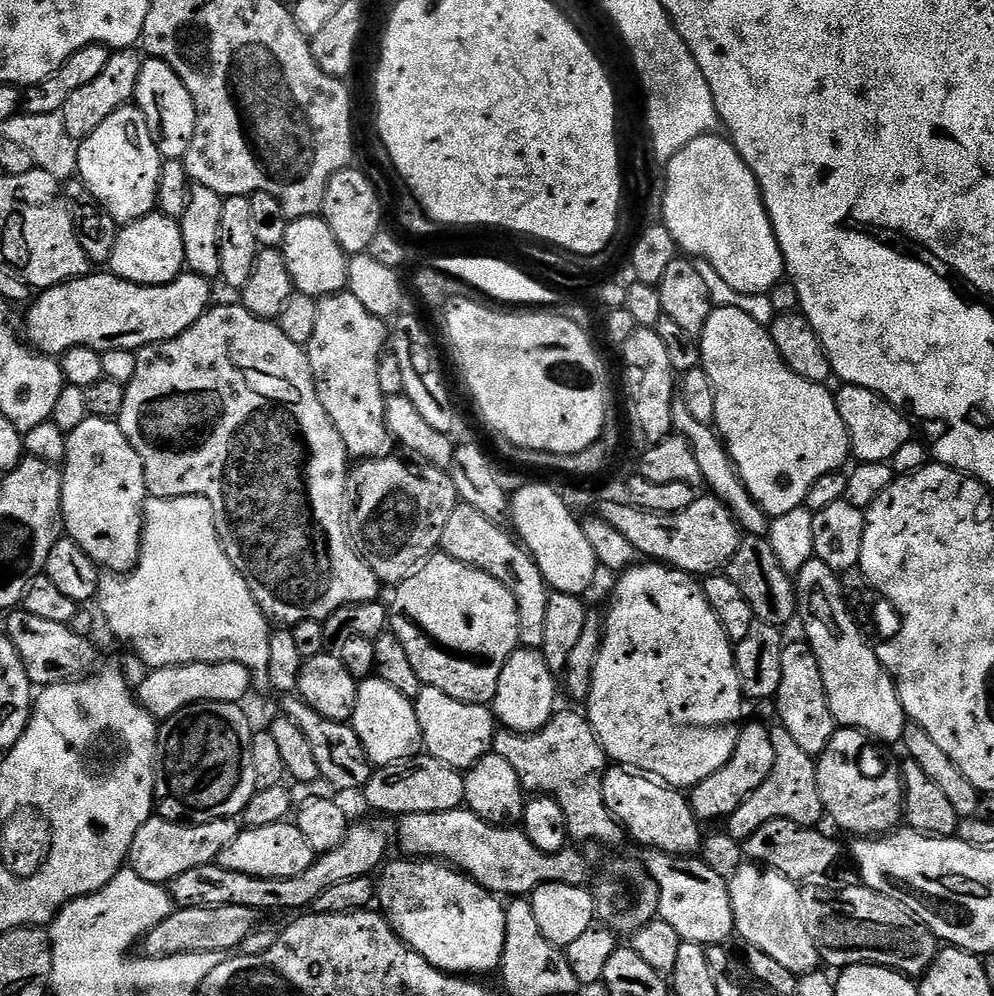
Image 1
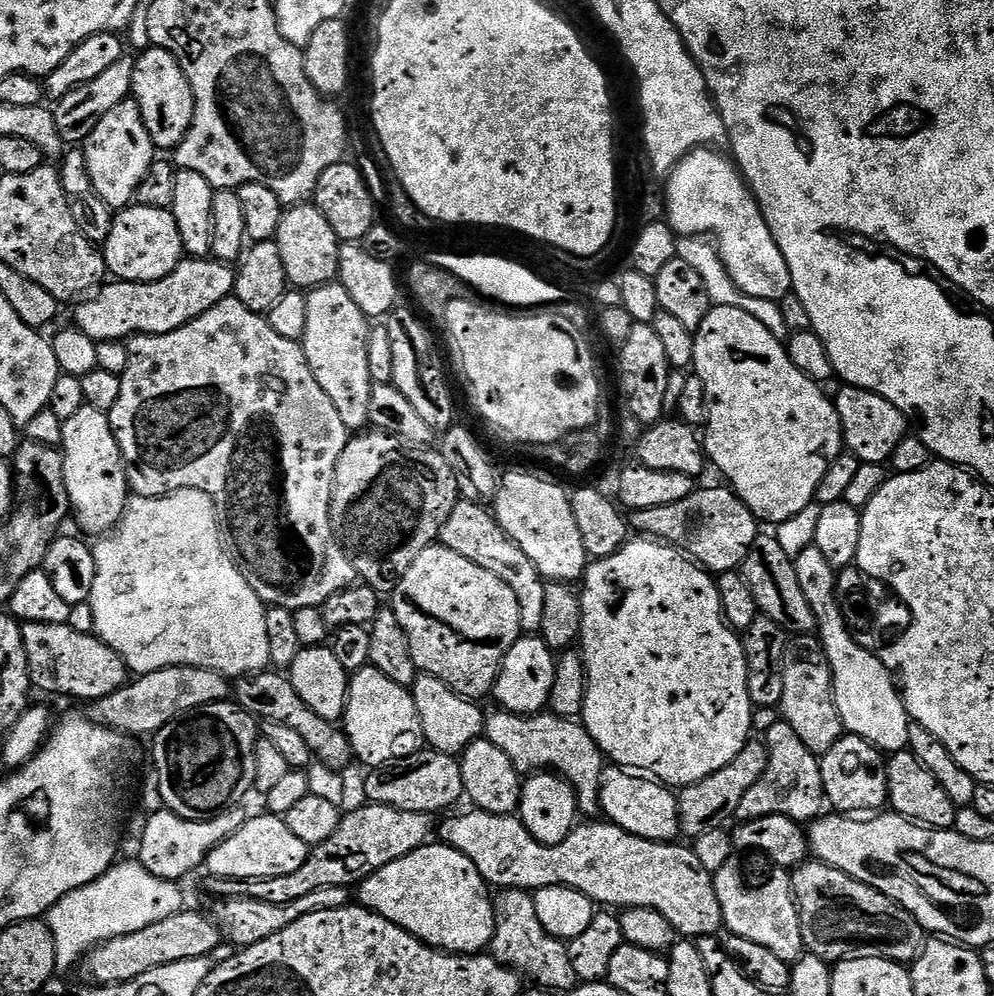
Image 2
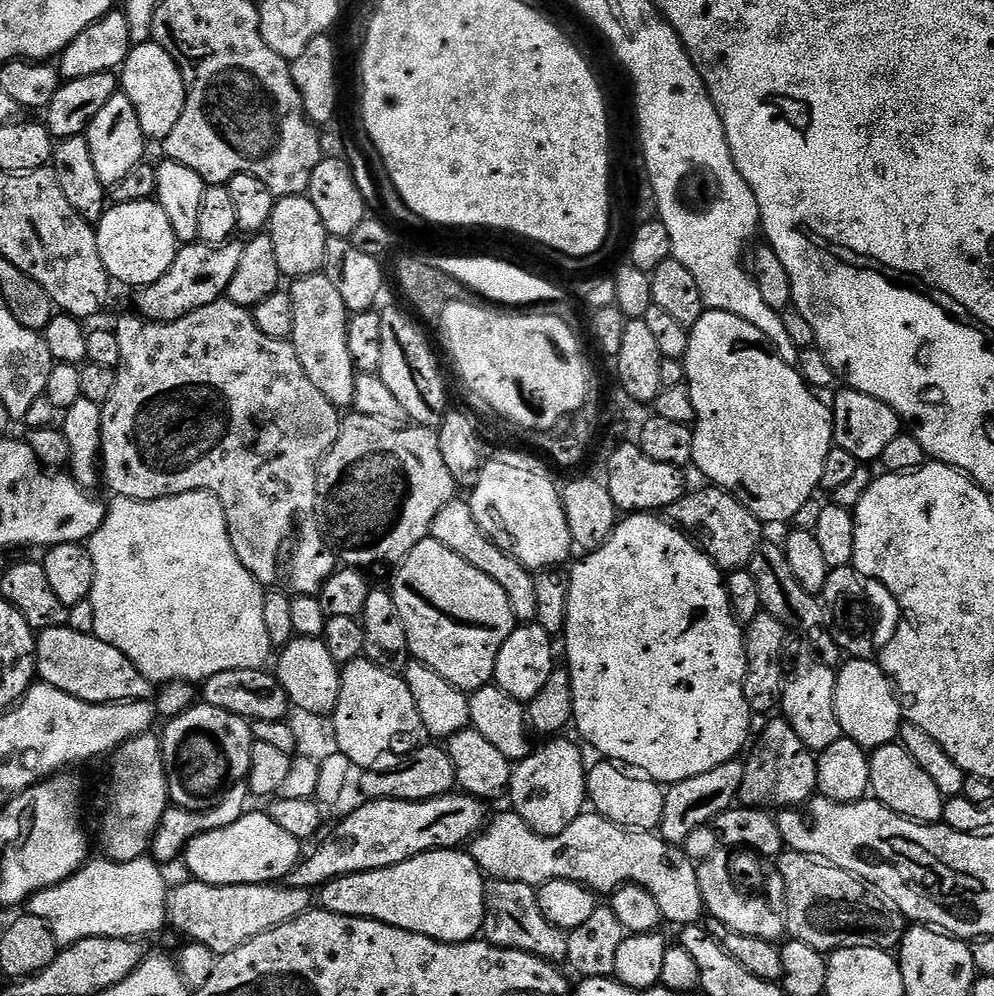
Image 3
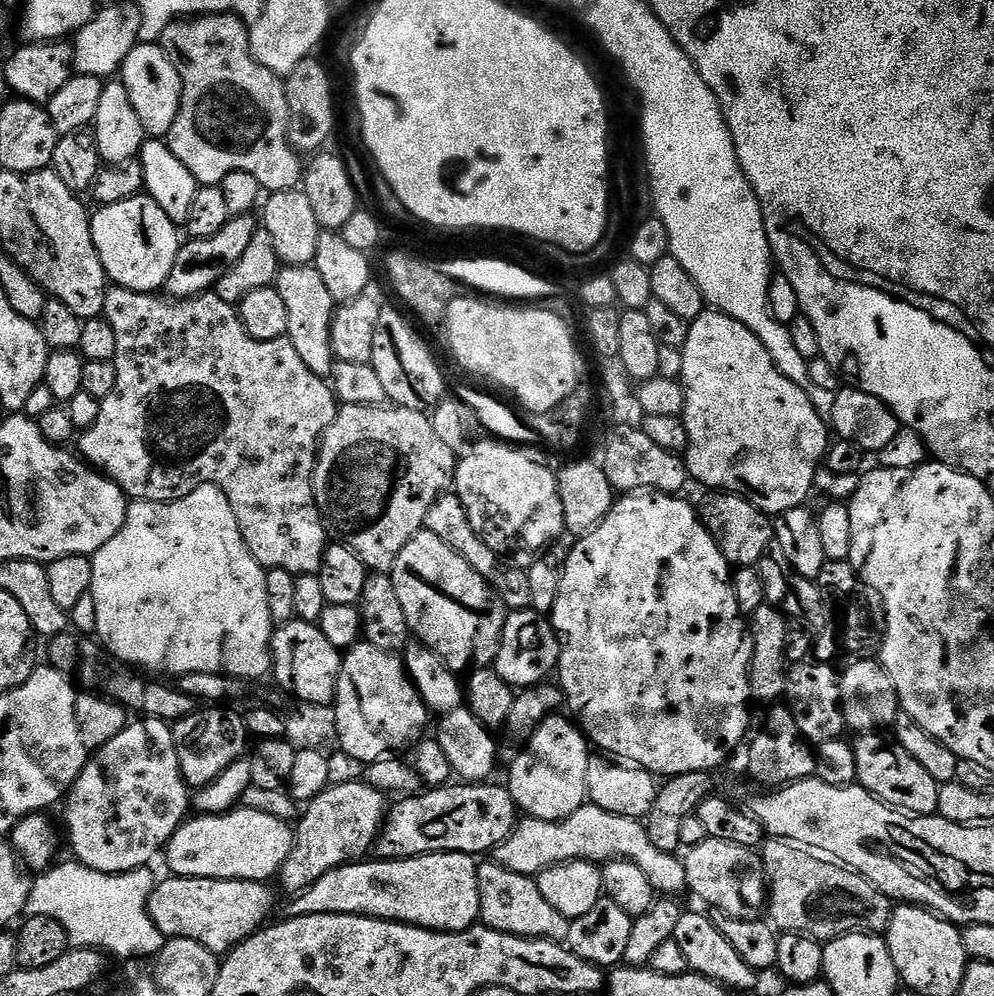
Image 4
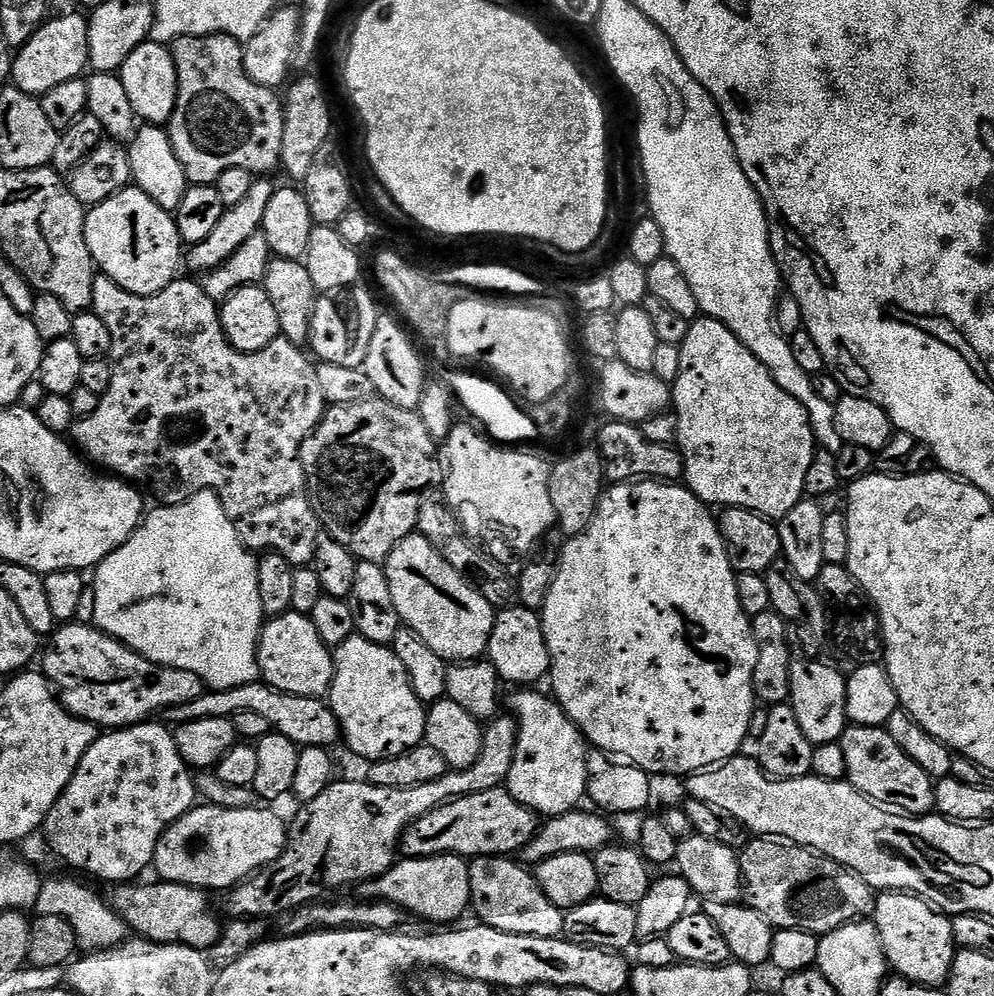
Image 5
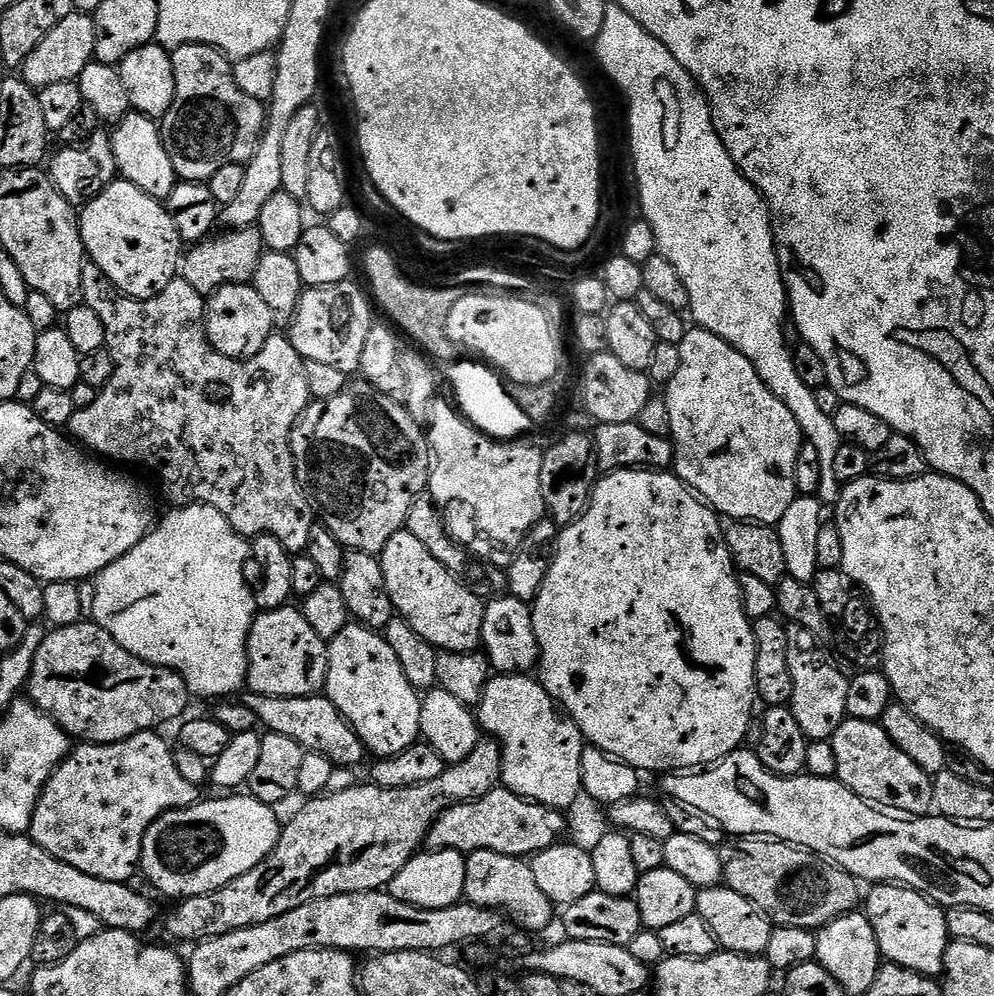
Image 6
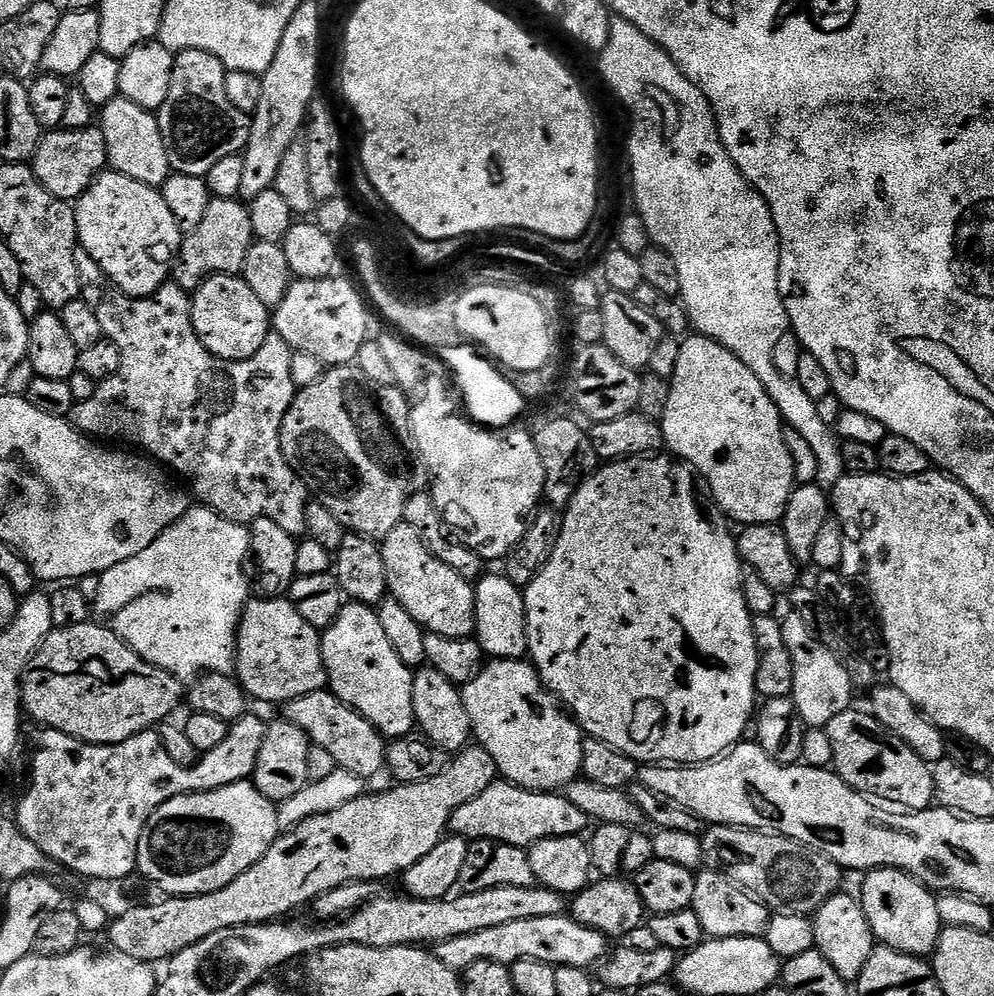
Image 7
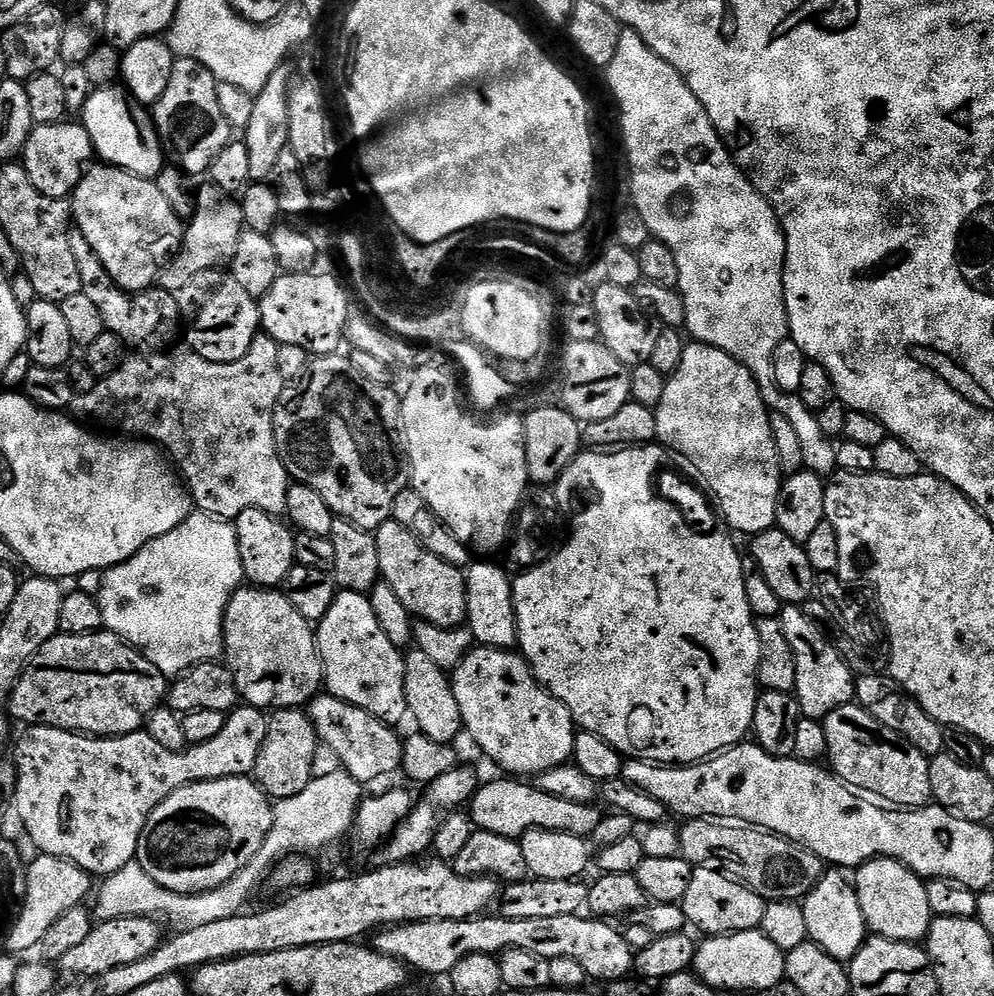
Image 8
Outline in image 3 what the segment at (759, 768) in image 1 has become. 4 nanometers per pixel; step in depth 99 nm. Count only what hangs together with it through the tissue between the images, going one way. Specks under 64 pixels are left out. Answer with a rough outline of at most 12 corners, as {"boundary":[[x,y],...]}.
{"boundary":[[728,760],[664,793],[658,835],[683,846],[740,799],[745,765]]}

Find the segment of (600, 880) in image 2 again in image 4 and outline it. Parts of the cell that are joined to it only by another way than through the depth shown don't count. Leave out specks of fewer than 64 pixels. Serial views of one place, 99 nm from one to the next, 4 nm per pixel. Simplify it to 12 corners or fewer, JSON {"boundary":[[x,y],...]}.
{"boundary":[[591,802],[559,822],[517,819],[494,860],[533,878],[555,864],[629,860],[658,894],[683,859],[641,821]]}

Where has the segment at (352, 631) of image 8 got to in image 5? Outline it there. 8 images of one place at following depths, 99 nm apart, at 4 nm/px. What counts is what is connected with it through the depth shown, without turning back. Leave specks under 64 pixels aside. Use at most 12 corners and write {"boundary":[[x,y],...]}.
{"boundary":[[391,647],[335,648],[330,707],[364,762],[422,743],[426,705]]}

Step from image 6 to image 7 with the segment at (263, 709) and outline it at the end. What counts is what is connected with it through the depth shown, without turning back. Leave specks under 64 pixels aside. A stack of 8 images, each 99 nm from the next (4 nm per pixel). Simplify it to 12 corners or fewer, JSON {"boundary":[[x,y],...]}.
{"boundary":[[321,690],[282,716],[337,768],[365,782],[385,771],[385,737]]}

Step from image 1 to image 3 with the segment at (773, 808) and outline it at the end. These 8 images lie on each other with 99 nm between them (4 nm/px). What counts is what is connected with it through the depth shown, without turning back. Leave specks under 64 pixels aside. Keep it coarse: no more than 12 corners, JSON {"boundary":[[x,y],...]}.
{"boundary":[[777,718],[747,757],[739,803],[791,810],[817,795],[816,756]]}

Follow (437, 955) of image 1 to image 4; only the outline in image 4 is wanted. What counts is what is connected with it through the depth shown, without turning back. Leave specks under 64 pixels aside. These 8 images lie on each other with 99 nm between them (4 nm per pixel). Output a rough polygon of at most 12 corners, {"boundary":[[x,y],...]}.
{"boundary":[[477,857],[343,864],[287,915],[346,914],[464,932]]}

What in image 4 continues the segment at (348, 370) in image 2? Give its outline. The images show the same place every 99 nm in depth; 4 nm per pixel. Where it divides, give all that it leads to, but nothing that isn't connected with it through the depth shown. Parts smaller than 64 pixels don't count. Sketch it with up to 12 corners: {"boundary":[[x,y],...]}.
{"boundary":[[284,266],[287,340],[314,374],[332,375],[333,300],[315,266]]}

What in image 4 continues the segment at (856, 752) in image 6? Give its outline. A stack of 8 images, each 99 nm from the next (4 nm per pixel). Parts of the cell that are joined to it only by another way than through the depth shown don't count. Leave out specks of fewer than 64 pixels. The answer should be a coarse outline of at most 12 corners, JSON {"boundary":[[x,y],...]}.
{"boundary":[[891,735],[852,749],[860,787],[895,811],[935,816],[941,784]]}

